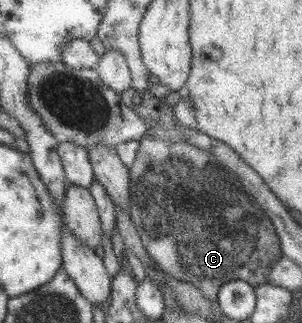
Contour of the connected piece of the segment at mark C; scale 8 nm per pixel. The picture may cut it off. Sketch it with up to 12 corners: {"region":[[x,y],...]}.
{"region":[[119,96],[149,126],[128,213],[151,260],[210,302],[266,283],[269,217],[165,98]]}

